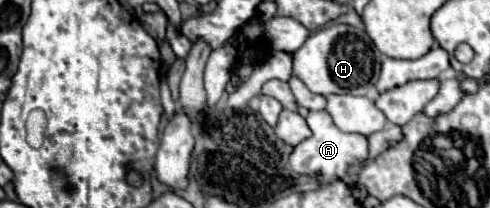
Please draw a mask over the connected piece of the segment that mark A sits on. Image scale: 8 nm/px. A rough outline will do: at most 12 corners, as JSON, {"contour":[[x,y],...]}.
{"contour":[[325,110],[289,154],[293,172],[321,184],[369,156],[367,138],[341,132]]}

